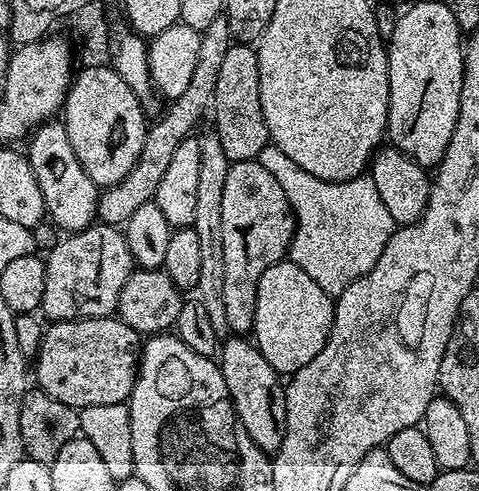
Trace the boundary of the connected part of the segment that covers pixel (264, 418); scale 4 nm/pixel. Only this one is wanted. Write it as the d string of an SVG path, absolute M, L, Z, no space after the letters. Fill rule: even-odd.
M229 337L220 344L219 366L243 429L247 429L251 441L255 441L261 451L276 453L283 445L285 436L285 388L282 376L277 374L267 357L263 357L256 342L245 337Z

